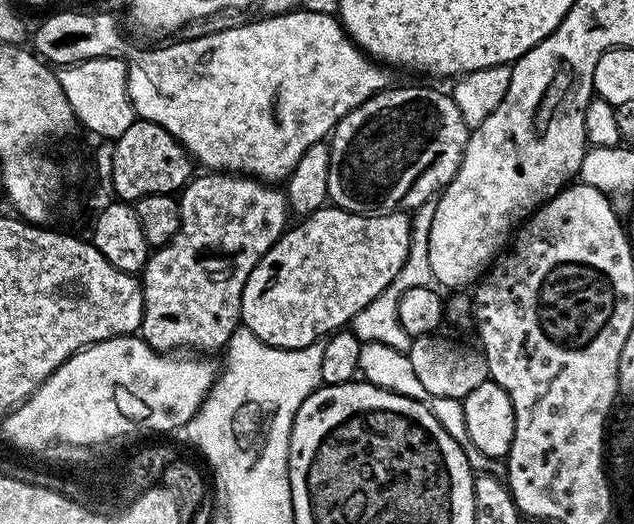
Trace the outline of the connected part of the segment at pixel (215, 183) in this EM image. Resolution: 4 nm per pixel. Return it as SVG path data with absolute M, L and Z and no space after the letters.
M207 170L202 174L204 176L196 175L194 178L188 180L187 187L178 193L177 199L179 202L181 226L177 230L177 234L173 234L173 238L165 247L154 249L154 251L148 255L147 265L143 267L141 273L141 283L143 286L143 317L141 318L138 335L142 336L144 342L155 352L175 354L180 350L190 350L195 354L215 354L211 352L217 351L218 348L219 351L226 349L227 345L231 343L231 335L234 334L236 328L240 327L241 324L239 318L241 294L243 293L245 282L253 270L253 266L257 266L257 262L261 262L263 255L279 241L279 237L282 236L289 227L289 221L287 221L287 216L289 217L289 205L287 203L286 191L284 191L282 187L276 186L271 182L264 182L250 176L233 172L213 172Z

